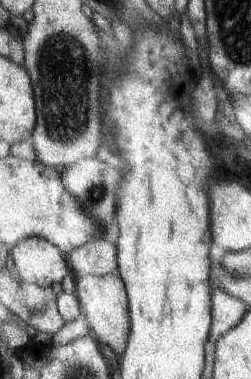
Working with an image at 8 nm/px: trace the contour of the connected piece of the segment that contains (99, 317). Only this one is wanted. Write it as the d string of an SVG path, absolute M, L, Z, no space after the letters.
M112 273L105 276L75 276L76 294L84 307L84 313L88 317L91 332L103 346L110 347L116 354L124 355L128 351L131 333L131 299L125 284L125 279Z

